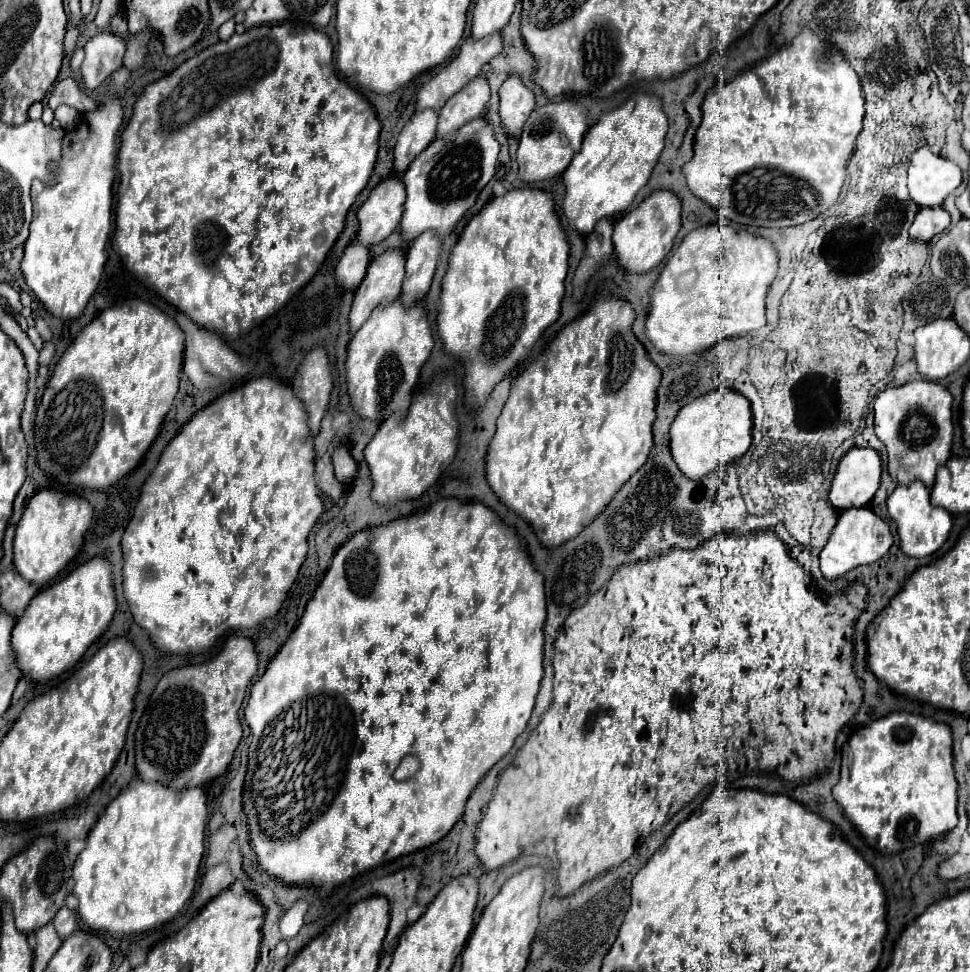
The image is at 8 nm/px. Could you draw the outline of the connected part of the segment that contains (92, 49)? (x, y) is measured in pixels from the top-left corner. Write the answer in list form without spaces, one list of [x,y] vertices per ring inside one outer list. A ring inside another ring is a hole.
[[[97,33],[93,39],[89,39],[89,43],[85,45],[85,59],[81,65],[83,85],[89,91],[93,91],[103,81],[107,81],[111,73],[123,67],[125,51],[125,41],[113,33]]]

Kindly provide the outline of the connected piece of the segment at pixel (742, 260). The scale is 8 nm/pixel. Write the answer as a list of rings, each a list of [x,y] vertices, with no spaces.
[[[713,223],[707,227],[697,227],[681,241],[679,249],[669,257],[659,279],[649,291],[651,311],[645,325],[649,341],[655,345],[657,351],[665,355],[685,357],[691,353],[705,351],[727,337],[761,329],[765,325],[765,295],[777,271],[779,255],[771,241],[757,235],[749,235],[745,231],[737,233],[729,225]]]

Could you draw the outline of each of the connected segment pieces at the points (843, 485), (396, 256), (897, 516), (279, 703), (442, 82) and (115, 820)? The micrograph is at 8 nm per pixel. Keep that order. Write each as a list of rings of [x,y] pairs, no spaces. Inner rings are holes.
[[[853,447],[841,457],[827,499],[835,509],[867,507],[879,489],[879,479],[879,453],[867,447]]]
[[[387,249],[379,257],[371,261],[367,267],[367,275],[355,291],[349,323],[351,335],[355,335],[357,327],[365,323],[377,303],[385,303],[385,299],[393,299],[401,293],[405,277],[405,251]]]
[[[913,481],[909,485],[899,485],[891,497],[887,499],[889,517],[897,525],[897,533],[901,539],[901,551],[911,557],[927,557],[935,553],[951,531],[951,515],[943,507],[933,507],[929,499],[929,489],[921,481]]]
[[[445,499],[443,503],[440,500],[417,515],[359,531],[337,549],[331,559],[331,567],[309,599],[299,625],[273,657],[263,677],[251,687],[245,709],[245,721],[251,727],[253,741],[249,745],[243,801],[251,845],[263,871],[283,879],[287,885],[309,881],[311,885],[321,887],[321,897],[325,897],[333,891],[333,887],[363,871],[437,843],[461,817],[465,799],[471,795],[473,787],[525,731],[543,677],[545,591],[543,575],[531,567],[515,531],[507,529],[509,527],[497,521],[493,511],[481,503]],[[409,753],[421,759],[421,769],[415,781],[393,781],[393,771]]]
[[[493,33],[489,37],[483,39],[465,39],[465,43],[461,45],[457,57],[453,59],[453,63],[449,63],[445,69],[441,69],[441,73],[437,73],[431,81],[427,81],[417,95],[417,109],[421,107],[435,107],[435,111],[439,111],[449,97],[453,97],[465,83],[469,83],[473,77],[477,77],[483,69],[483,65],[487,65],[493,57],[497,57],[503,51],[503,37],[501,33]]]
[[[133,779],[103,811],[103,815],[99,817],[99,821],[95,823],[95,827],[91,829],[89,837],[87,837],[87,847],[79,853],[77,861],[75,861],[75,867],[73,867],[73,881],[75,881],[75,887],[73,887],[73,893],[77,895],[79,899],[79,915],[81,919],[91,927],[91,929],[105,929],[109,933],[143,933],[143,931],[149,931],[153,927],[159,927],[167,921],[171,921],[179,911],[181,907],[187,903],[187,899],[191,897],[193,889],[195,889],[195,881],[197,881],[197,871],[199,871],[199,865],[201,865],[201,859],[203,859],[203,851],[205,851],[205,823],[207,823],[207,797],[205,797],[205,791],[201,787],[191,787],[191,789],[183,789],[183,791],[177,791],[177,789],[171,789],[167,785],[161,785],[161,783],[145,783],[141,779]]]

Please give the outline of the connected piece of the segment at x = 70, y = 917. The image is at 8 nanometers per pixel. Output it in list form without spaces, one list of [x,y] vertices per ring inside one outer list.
[[[61,907],[61,909],[57,911],[55,919],[53,919],[53,925],[57,927],[57,933],[61,935],[61,939],[65,939],[65,937],[69,937],[69,935],[75,931],[75,927],[77,927],[77,913],[71,911],[71,909],[67,909],[67,907]]]

